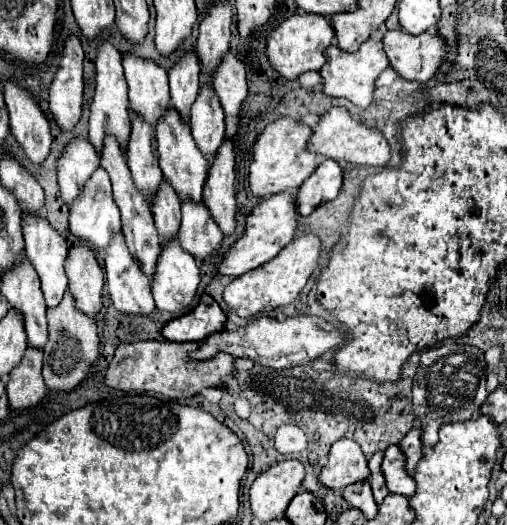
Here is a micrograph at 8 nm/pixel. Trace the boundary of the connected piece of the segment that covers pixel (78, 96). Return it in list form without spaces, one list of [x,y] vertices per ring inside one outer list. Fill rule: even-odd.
[[[70,36],[64,44],[64,56],[50,86],[50,98],[48,98],[50,112],[62,130],[74,128],[82,116],[82,102],[84,102],[82,60],[84,50],[80,40],[76,36]]]

